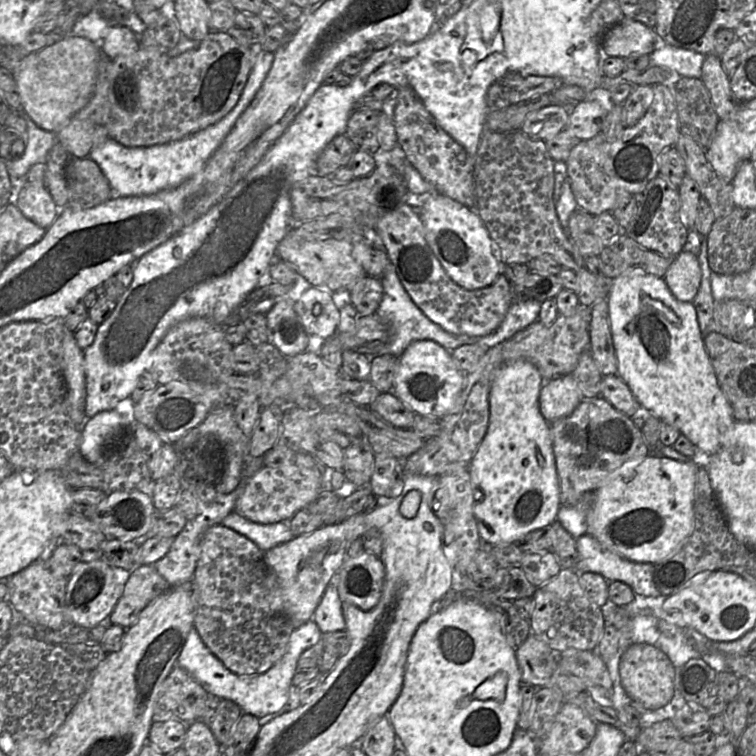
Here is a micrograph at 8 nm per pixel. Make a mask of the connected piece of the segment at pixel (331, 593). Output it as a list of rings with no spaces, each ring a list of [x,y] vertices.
[[[335,573],[313,614],[312,619],[322,634],[346,629],[342,611],[342,600],[338,593],[338,584],[339,575]]]

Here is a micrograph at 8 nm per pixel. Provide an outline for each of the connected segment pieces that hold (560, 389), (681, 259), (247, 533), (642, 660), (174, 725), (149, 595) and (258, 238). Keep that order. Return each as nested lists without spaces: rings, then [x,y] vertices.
[[[572,374],[558,376],[544,382],[539,393],[539,410],[543,418],[552,423],[570,415],[583,398]]]
[[[683,250],[672,260],[663,278],[677,300],[693,302],[701,283],[697,256]]]
[[[235,511],[223,519],[222,525],[248,538],[263,552],[289,542],[295,537],[288,522],[259,524],[242,517]]]
[[[642,642],[626,649],[619,662],[619,675],[626,693],[647,709],[661,708],[673,696],[674,667],[668,656],[654,645]]]
[[[178,719],[153,722],[148,742],[163,754],[169,754],[183,747],[186,735],[186,724]]]
[[[152,564],[141,565],[131,573],[125,584],[121,598],[109,616],[110,623],[130,628],[140,612],[171,587]]]
[[[362,74],[358,80],[351,81],[347,86],[339,85],[326,85],[322,84],[308,100],[305,107],[296,116],[291,125],[283,133],[283,135],[274,143],[274,145],[267,151],[262,160],[243,178],[241,179],[226,195],[225,197],[215,206],[213,206],[206,214],[196,220],[192,225],[185,228],[182,232],[161,244],[155,249],[143,255],[135,264],[133,271],[133,280],[127,287],[121,297],[117,300],[117,305],[112,314],[103,321],[97,330],[93,343],[86,349],[84,349],[84,367],[86,377],[86,404],[85,404],[85,415],[87,419],[93,417],[95,414],[102,411],[114,410],[117,404],[125,398],[129,398],[134,391],[137,382],[141,375],[143,375],[150,368],[150,356],[156,349],[159,343],[162,341],[167,332],[175,326],[177,323],[192,317],[202,317],[209,320],[213,320],[216,324],[227,326],[229,320],[238,307],[238,305],[261,283],[265,282],[269,278],[269,269],[272,263],[277,258],[277,247],[283,238],[294,229],[295,223],[292,216],[292,204],[291,204],[291,190],[295,184],[303,181],[310,176],[316,175],[316,161],[319,154],[326,147],[326,145],[336,136],[345,134],[347,128],[347,122],[354,111],[354,103],[361,98],[355,97],[360,93],[363,88],[360,83],[365,83],[367,77],[363,77]]]

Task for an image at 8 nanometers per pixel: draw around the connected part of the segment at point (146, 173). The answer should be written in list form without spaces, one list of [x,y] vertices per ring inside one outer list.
[[[259,45],[246,85],[234,108],[215,124],[183,139],[148,147],[125,147],[108,139],[94,147],[88,157],[101,169],[115,195],[143,196],[175,188],[198,173],[229,134],[237,119],[261,88],[275,59],[275,53]]]

